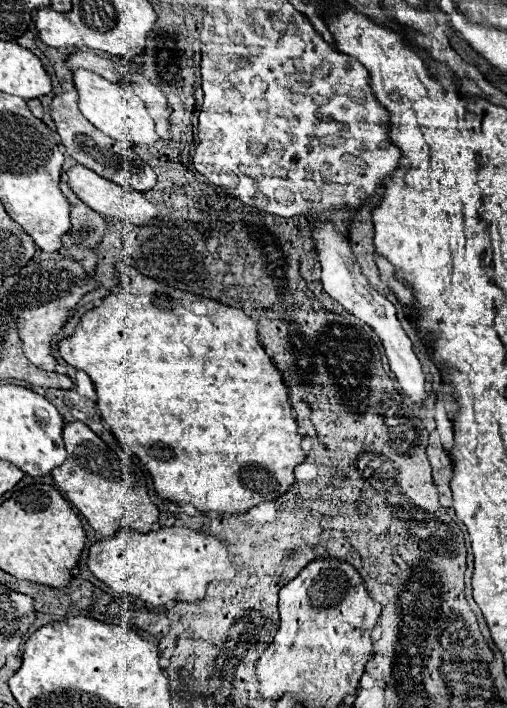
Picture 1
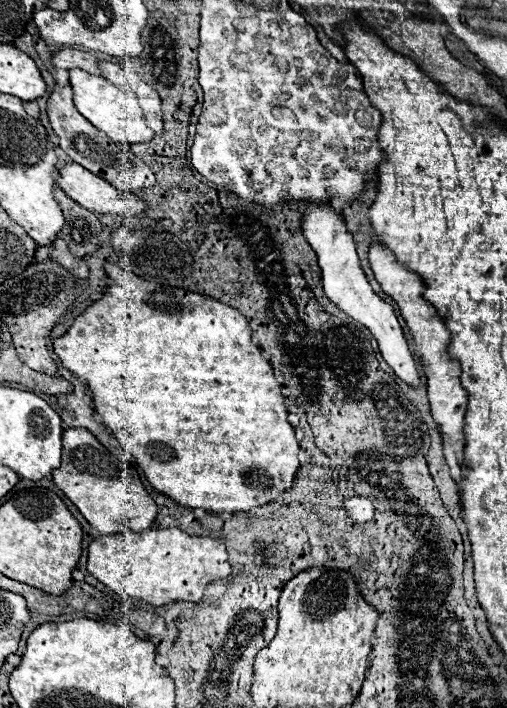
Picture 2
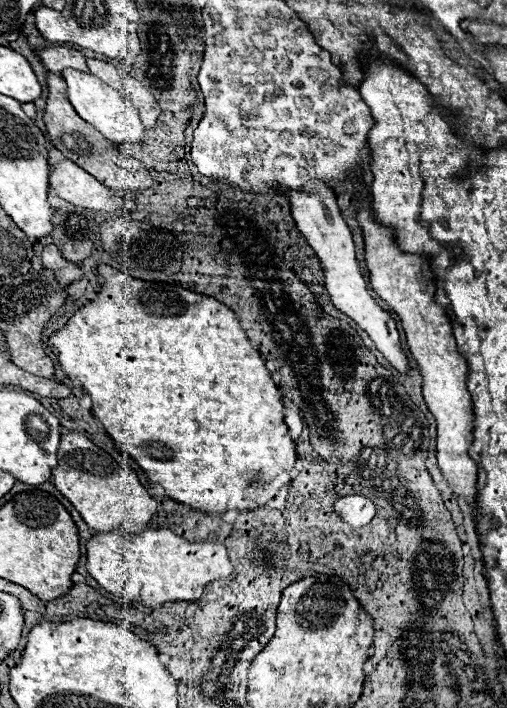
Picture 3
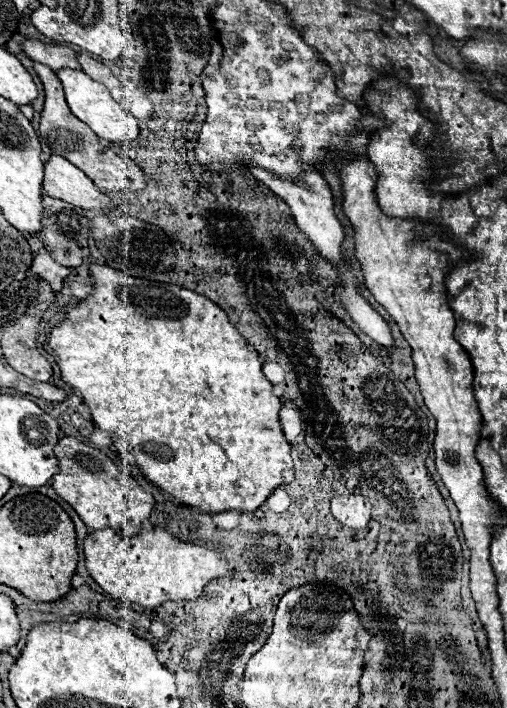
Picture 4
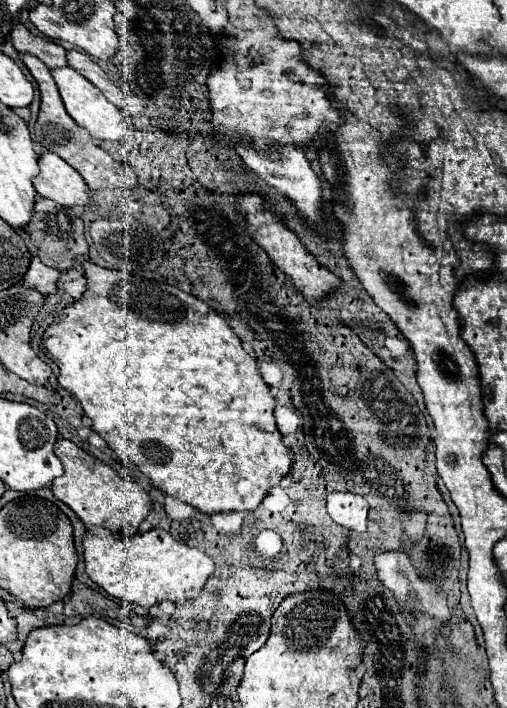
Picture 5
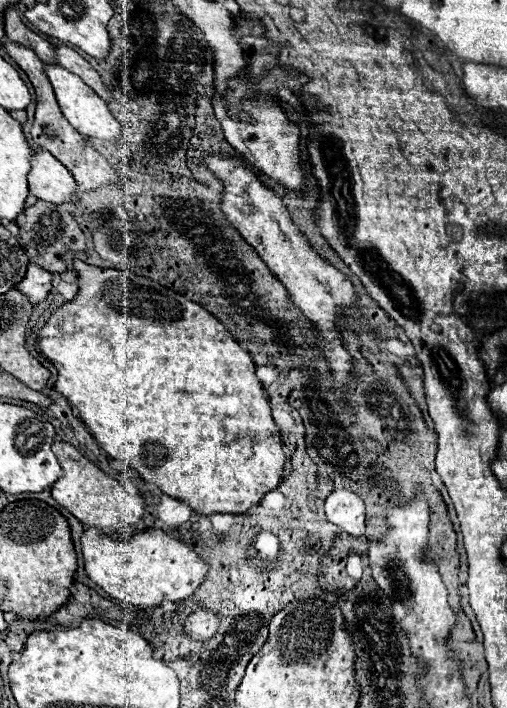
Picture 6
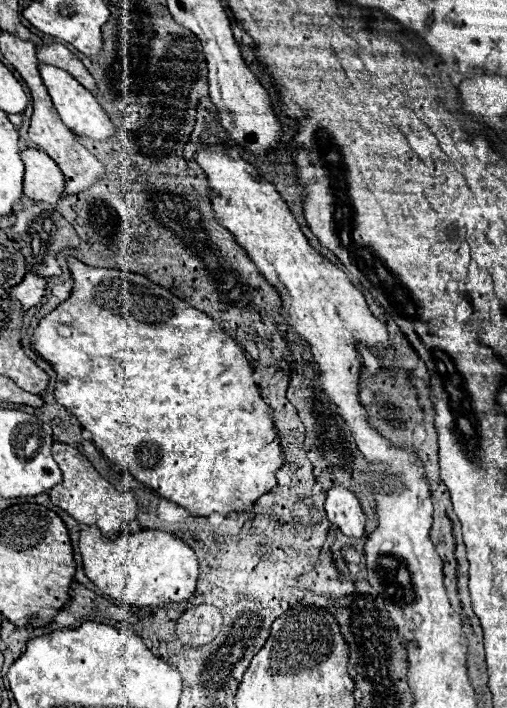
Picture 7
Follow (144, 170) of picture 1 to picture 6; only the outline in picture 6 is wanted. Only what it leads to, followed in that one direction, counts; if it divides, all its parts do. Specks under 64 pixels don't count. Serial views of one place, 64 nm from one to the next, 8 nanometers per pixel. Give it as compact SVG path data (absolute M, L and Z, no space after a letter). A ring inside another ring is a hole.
M6 42L6 50L12 56L12 60L28 74L28 78L30 78L30 82L34 86L34 92L36 92L36 102L38 104L36 104L36 118L34 118L34 124L32 124L32 130L30 130L32 140L38 146L42 146L44 150L58 156L58 160L66 168L70 168L70 172L74 174L74 178L78 182L80 192L88 192L88 190L94 190L94 188L100 188L100 186L106 186L106 184L116 184L120 180L116 168L112 168L108 164L108 160L86 142L86 136L78 134L78 130L72 128L68 124L68 120L64 118L64 114L62 114L62 110L58 106L58 100L56 100L54 88L52 88L52 84L50 84L50 80L48 80L48 76L44 72L42 60L32 50L22 48L22 46L14 44L14 42Z

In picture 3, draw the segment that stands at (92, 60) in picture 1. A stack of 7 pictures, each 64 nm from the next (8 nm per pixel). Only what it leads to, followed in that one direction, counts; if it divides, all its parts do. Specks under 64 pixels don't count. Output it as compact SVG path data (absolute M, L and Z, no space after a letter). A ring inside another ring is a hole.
M44 48L38 52L38 56L50 72L62 72L66 68L76 68L80 72L88 72L86 56L72 48Z

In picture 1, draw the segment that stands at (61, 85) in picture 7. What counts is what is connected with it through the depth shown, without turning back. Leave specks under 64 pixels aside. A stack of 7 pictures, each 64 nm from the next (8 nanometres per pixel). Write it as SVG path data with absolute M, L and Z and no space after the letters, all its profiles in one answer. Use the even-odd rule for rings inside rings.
M74 70L74 82L76 82L78 96L80 96L78 106L80 106L82 114L98 130L106 132L114 140L126 140L132 146L136 146L136 144L150 146L150 144L160 140L156 130L154 130L154 120L150 118L144 102L134 94L132 88L108 82L106 78L98 76L94 72L86 72L86 70Z

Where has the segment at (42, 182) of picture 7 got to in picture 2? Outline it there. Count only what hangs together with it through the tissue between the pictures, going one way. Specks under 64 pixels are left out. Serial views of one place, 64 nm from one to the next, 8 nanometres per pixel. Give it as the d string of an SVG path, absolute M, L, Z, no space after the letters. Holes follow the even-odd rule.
M72 162L58 170L60 176L56 184L80 206L96 214L118 214L124 220L140 218L146 212L146 202L142 202L132 192L118 192L112 184L106 184L100 176Z

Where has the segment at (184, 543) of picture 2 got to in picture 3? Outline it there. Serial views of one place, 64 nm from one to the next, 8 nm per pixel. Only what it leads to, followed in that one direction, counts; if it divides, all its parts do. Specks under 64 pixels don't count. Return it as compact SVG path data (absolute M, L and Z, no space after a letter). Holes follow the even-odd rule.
M170 528L144 530L140 534L102 532L92 536L86 550L86 568L102 588L152 608L162 606L164 602L198 600L206 584L232 574L232 564L222 544L188 542Z

